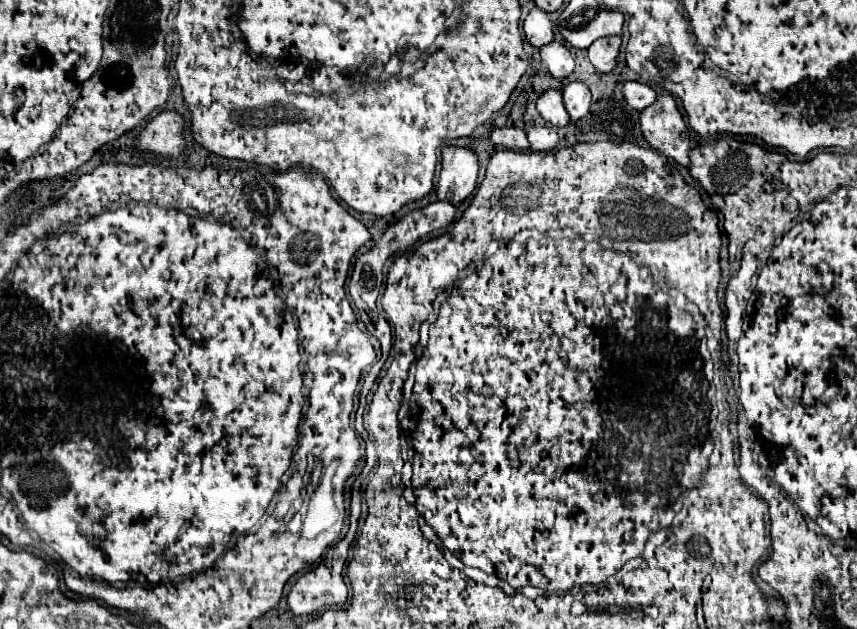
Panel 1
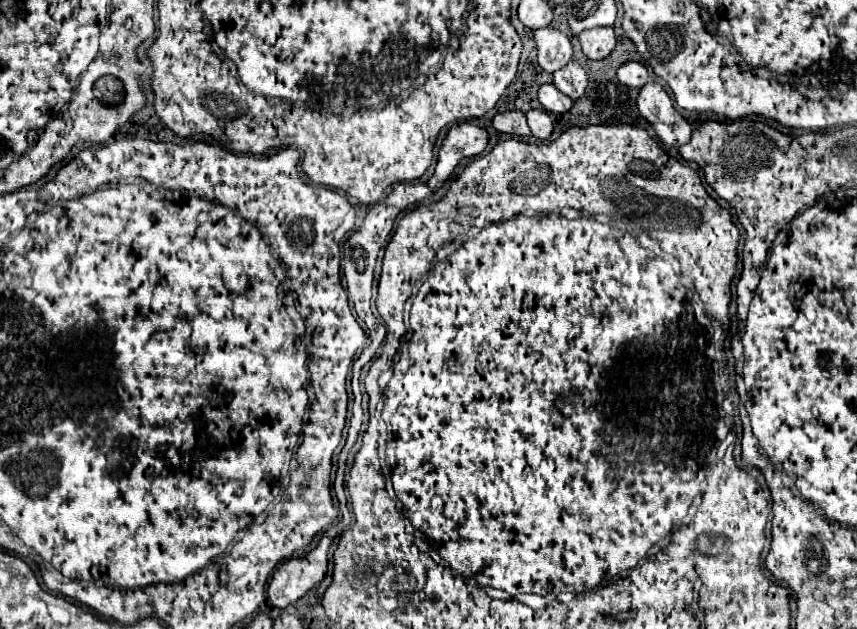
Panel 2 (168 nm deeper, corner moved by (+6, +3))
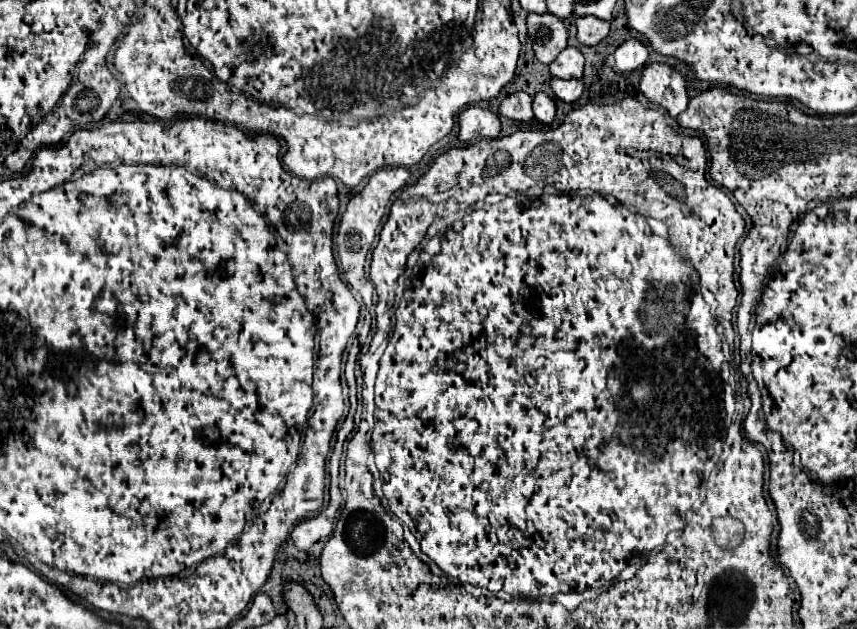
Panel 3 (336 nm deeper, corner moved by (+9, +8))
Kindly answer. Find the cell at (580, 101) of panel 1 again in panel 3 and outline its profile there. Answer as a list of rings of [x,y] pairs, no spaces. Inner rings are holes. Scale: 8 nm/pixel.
[[[567,47],[561,55],[549,65],[551,75],[559,79],[583,79],[583,55],[577,47]]]

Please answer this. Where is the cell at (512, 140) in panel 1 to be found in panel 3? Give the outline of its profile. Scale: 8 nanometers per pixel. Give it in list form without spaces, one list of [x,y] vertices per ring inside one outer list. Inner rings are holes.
[[[519,91],[513,93],[509,97],[503,99],[503,103],[499,105],[499,115],[513,119],[513,121],[521,121],[521,123],[529,123],[533,119],[533,111],[531,111],[531,95]]]

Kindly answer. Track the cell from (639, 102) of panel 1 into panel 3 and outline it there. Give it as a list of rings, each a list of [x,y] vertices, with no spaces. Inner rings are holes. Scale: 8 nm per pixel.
[[[627,39],[615,51],[615,63],[621,73],[631,73],[647,63],[647,47],[637,39]]]

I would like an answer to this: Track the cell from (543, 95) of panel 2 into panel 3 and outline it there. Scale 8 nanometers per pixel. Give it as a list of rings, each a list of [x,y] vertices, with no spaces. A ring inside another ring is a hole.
[[[551,79],[549,85],[551,85],[555,97],[565,103],[577,101],[583,93],[583,81],[577,81],[577,79]]]

